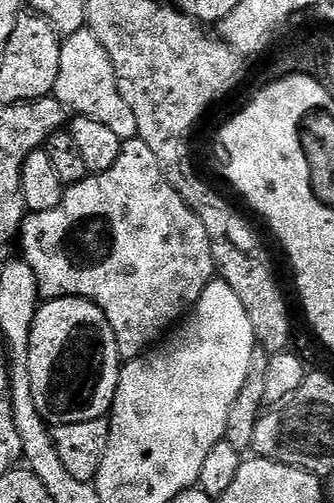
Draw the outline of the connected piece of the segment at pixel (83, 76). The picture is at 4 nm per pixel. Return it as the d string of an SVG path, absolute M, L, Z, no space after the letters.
M89 27L63 39L60 50L60 74L56 77L52 95L71 113L104 122L104 126L110 127L116 138L123 142L133 140L138 135L136 114L132 106L124 102L124 94L120 94L112 58L100 42L100 38L96 38L96 34L90 31Z

